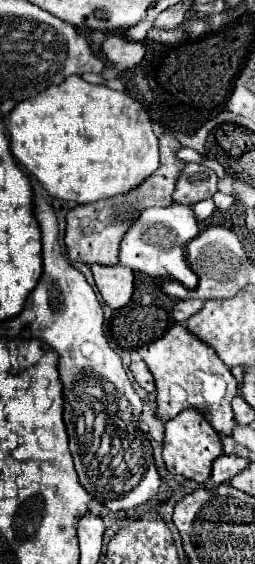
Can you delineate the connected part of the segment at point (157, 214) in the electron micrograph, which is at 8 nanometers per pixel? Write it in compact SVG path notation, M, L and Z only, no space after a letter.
M173 204L173 206L165 206L165 208L159 208L159 206L145 208L139 214L139 218L133 220L129 230L125 232L125 238L121 240L119 262L129 266L131 270L139 270L139 272L145 272L155 278L177 280L185 288L193 290L197 286L197 276L193 274L193 270L189 270L189 266L185 262L183 246L189 240L193 240L197 234L199 234L199 228L197 228L197 220L195 220L191 206Z

